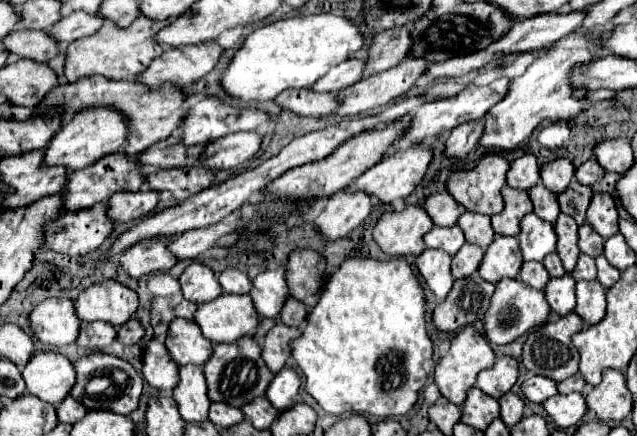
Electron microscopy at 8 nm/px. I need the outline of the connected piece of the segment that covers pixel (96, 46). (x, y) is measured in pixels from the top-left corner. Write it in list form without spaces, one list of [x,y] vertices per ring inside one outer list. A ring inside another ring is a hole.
[[[139,16],[127,28],[117,28],[111,22],[103,24],[93,36],[87,36],[83,40],[75,40],[75,44],[67,46],[67,54],[65,54],[65,78],[69,82],[75,82],[81,76],[101,74],[101,76],[105,76],[109,80],[131,82],[133,76],[137,72],[143,72],[143,68],[147,68],[147,64],[151,64],[151,60],[155,56],[163,54],[163,48],[159,44],[155,44],[153,36],[163,26],[167,26],[167,22],[171,22],[171,20],[151,22],[151,20],[143,18],[143,16]]]

